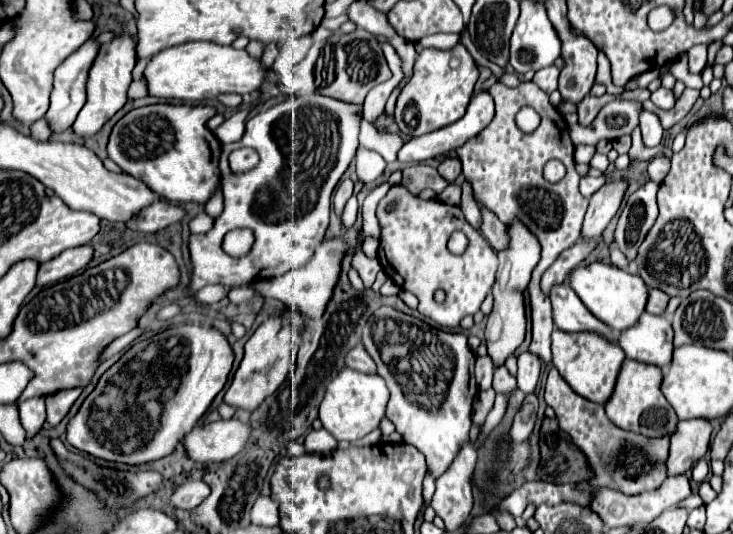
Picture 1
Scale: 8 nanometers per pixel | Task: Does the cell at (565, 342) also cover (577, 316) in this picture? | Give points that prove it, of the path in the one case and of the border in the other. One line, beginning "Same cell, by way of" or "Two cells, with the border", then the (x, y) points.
Two cells, with the border (556, 328), (563, 330), (564, 332), (571, 333), (595, 332), (596, 334), (600, 334), (600, 336), (607, 338), (610, 342), (617, 343)

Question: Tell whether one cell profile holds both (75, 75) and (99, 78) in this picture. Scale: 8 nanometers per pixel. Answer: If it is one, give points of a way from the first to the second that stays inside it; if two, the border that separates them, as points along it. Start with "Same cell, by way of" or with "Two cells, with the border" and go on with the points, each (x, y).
Two cells, with the border (71, 131), (80, 110), (86, 103), (87, 79), (90, 68), (92, 68), (100, 53), (102, 44)

